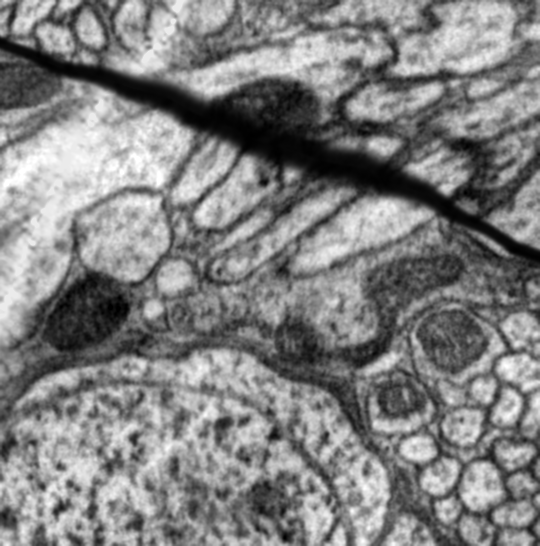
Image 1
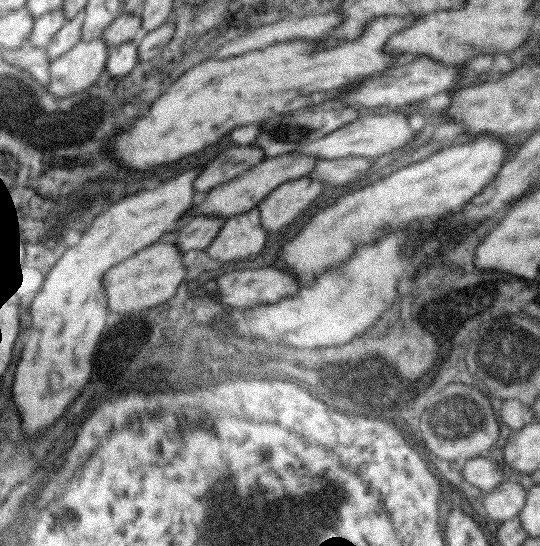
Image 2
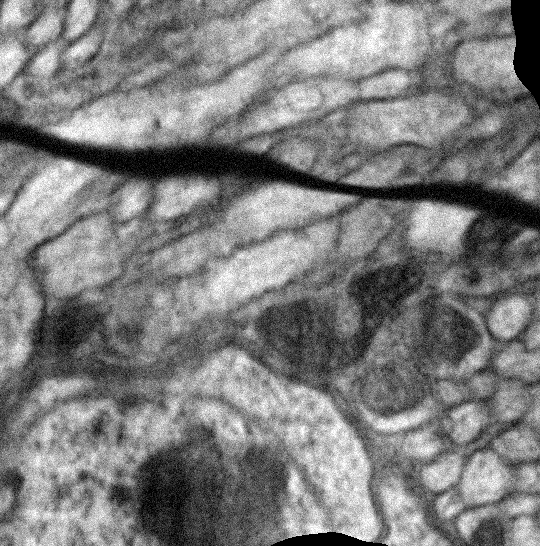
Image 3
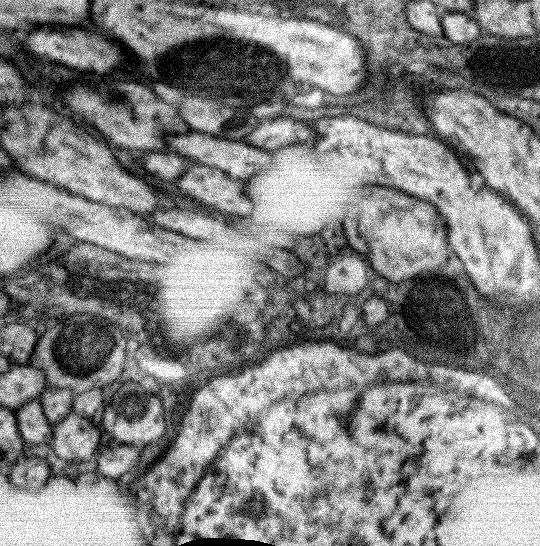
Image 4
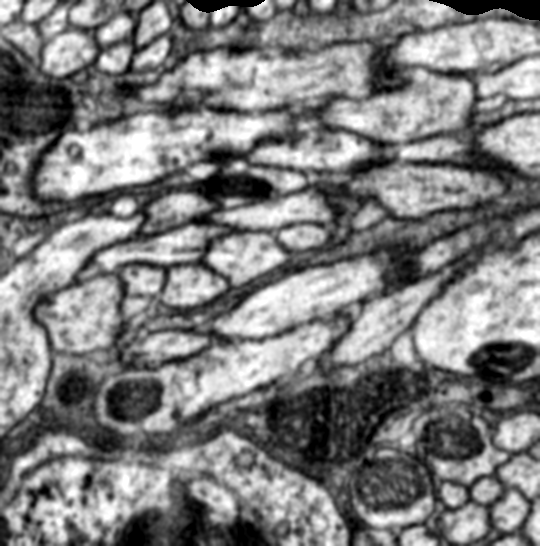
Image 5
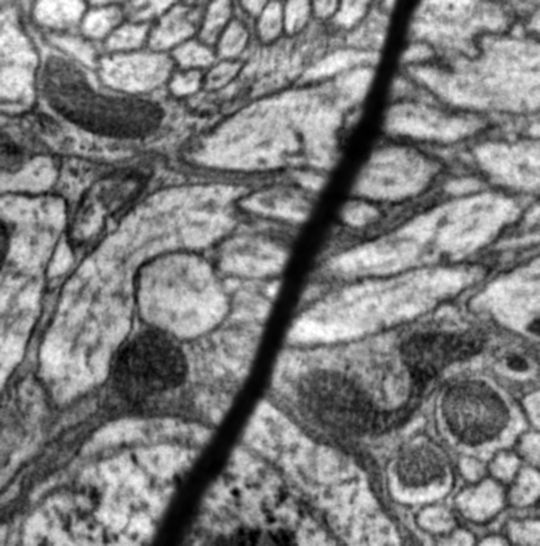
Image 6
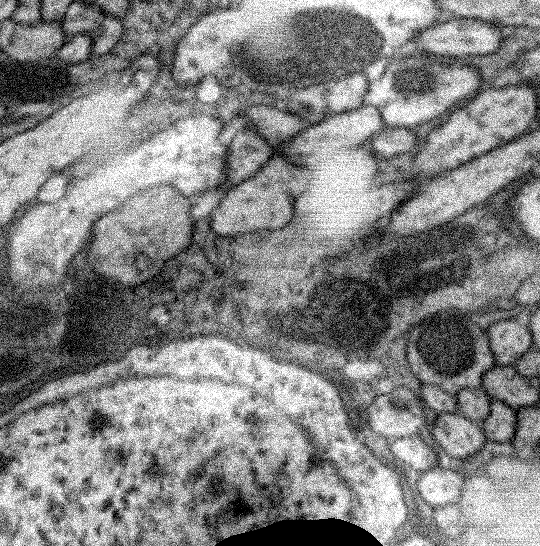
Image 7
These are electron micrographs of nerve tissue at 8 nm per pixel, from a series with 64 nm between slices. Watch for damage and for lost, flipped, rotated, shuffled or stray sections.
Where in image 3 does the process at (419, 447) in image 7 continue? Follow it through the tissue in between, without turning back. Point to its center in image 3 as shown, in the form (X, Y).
(423, 444)

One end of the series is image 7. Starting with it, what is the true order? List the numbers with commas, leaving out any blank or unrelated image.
7, 4, 1, 6, 2, 3, 5

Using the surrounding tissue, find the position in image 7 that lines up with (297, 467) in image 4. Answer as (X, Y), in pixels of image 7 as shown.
(226, 450)

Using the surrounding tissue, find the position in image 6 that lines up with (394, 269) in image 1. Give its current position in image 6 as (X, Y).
(421, 340)

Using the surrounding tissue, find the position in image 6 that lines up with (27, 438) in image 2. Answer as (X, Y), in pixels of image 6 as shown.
(40, 426)

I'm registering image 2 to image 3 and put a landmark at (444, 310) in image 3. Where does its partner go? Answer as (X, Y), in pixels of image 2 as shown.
(517, 328)

